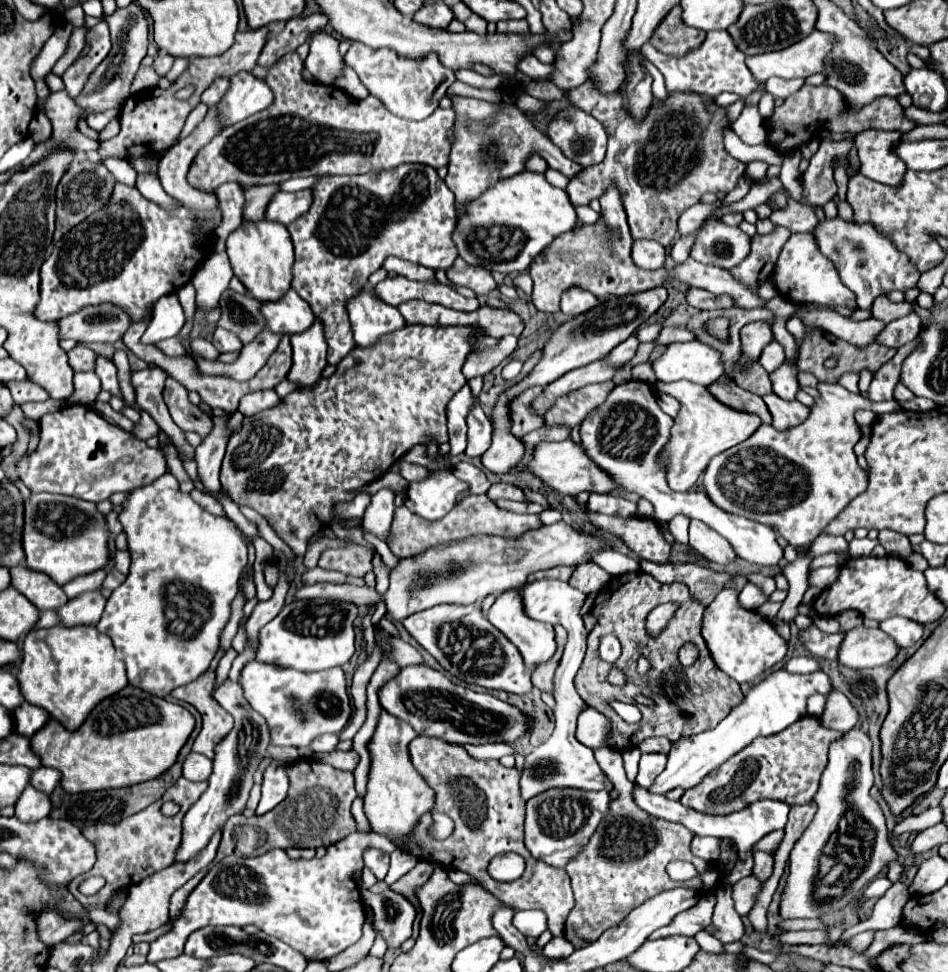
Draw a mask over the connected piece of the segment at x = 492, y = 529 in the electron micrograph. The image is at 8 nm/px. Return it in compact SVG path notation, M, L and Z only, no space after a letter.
M469 495L439 521L425 521L421 517L415 517L407 507L395 509L393 523L391 523L389 547L399 557L415 557L415 555L425 553L429 547L457 541L457 539L465 539L469 535L499 535L499 537L517 539L525 531L537 529L541 525L543 523L541 523L539 515L517 515L517 513L499 509L493 501L487 499L487 495Z

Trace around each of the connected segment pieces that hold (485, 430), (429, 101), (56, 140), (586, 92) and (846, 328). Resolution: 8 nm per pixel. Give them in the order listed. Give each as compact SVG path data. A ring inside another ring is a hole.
M475 405L467 415L467 449L465 449L465 455L481 457L491 445L491 433L493 433L493 427L491 427L489 419L485 417L483 409L479 405Z
M351 43L349 51L345 53L345 63L355 69L361 83L367 87L371 95L375 95L393 115L421 121L427 119L439 105L439 99L447 93L447 89L455 81L455 73L449 69L443 69L435 57L429 57L427 61L403 61L401 57L395 57L389 49L371 49L363 43Z
M65 91L51 93L43 107L47 117L51 117L53 135L33 149L33 153L21 163L21 169L29 169L31 165L47 159L55 151L79 153L79 151L98 150L99 142L86 137L79 131L77 119L83 110Z
M629 59L623 61L623 69L625 69L625 81L613 93L603 93L593 79L587 79L583 85L565 91L565 97L573 105L587 109L587 113L591 113L595 119L599 119L609 133L605 159L599 165L585 167L581 173L577 173L569 181L567 193L569 193L571 203L577 207L577 205L589 205L591 199L601 197L609 185L617 187L621 193L621 201L623 201L623 207L627 213L627 223L629 223L633 239L656 240L664 247L669 247L677 235L679 215L685 209L689 209L691 205L699 203L701 195L705 195L705 193L719 193L719 191L729 193L729 191L733 191L737 187L739 177L745 173L747 163L737 161L735 157L731 157L725 151L723 131L729 127L725 107L719 107L715 101L707 103L709 99L705 95L669 93L667 101L663 101L663 103L657 103L653 99L653 105L651 105L649 113L645 115L645 119L635 121L625 109L625 103L627 103L625 85L627 85L627 77L629 77Z
M799 309L795 315L801 317L801 321L808 325L821 325L829 329L829 333L839 335L841 339L849 341L851 345L857 345L859 349L867 347L869 343L877 341L877 333L883 331L885 323L879 319L867 319L867 321L853 321L847 317L841 317L833 309L823 311L805 311Z

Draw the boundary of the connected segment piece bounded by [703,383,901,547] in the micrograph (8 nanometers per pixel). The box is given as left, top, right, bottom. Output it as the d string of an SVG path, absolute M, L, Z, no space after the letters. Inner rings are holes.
M819 383L817 389L821 399L815 401L809 417L801 425L785 431L761 425L743 445L715 455L703 475L705 493L713 505L769 525L795 547L811 545L849 501L867 489L867 475L857 465L853 453L861 437L853 413L866 409L882 415L901 408L895 399L872 402L857 393L849 393L839 383Z

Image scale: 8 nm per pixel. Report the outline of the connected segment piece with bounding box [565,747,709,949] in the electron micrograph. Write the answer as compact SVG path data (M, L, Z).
M595 749L595 759L604 773L607 773L607 777L615 783L619 797L611 803L611 813L601 821L583 853L575 861L571 861L571 865L567 865L567 875L571 877L575 895L575 907L571 909L565 923L565 939L571 941L575 949L587 947L591 941L599 939L603 931L623 921L623 917L627 917L627 913L635 909L635 905L641 905L661 891L675 887L691 887L695 891L701 891L699 875L689 881L671 881L665 873L667 863L675 859L689 861L699 873L705 873L705 869L709 867L707 861L691 855L689 845L693 833L687 831L687 827L655 819L635 805L631 795L633 783L625 777L623 759L617 749Z

